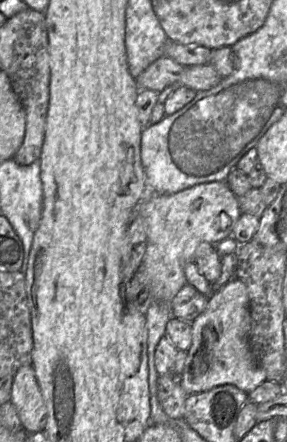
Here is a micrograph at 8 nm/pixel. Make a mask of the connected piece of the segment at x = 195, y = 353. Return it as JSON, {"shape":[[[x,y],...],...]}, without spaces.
{"shape":[[[236,277],[208,296],[206,309],[191,323],[192,343],[187,351],[179,383],[188,394],[217,386],[233,385],[249,394],[266,380],[250,346],[251,316],[246,285]]]}

